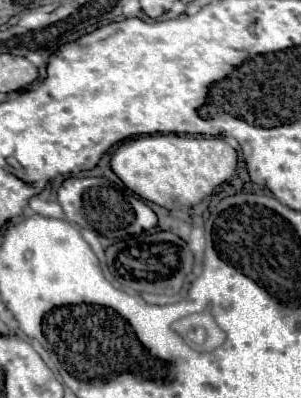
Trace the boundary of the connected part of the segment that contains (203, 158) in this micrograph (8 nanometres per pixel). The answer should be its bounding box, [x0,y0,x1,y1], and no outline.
[111,134,237,210]

